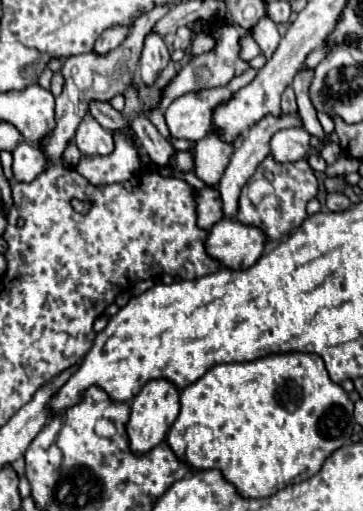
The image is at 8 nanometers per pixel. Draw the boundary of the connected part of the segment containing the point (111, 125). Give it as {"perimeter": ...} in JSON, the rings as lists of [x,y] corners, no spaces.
{"perimeter":[[[92,100],[88,106],[88,112],[106,128],[106,130],[116,130],[116,128],[124,128],[124,114],[114,110],[110,106],[110,102],[102,102],[102,100]]]}

